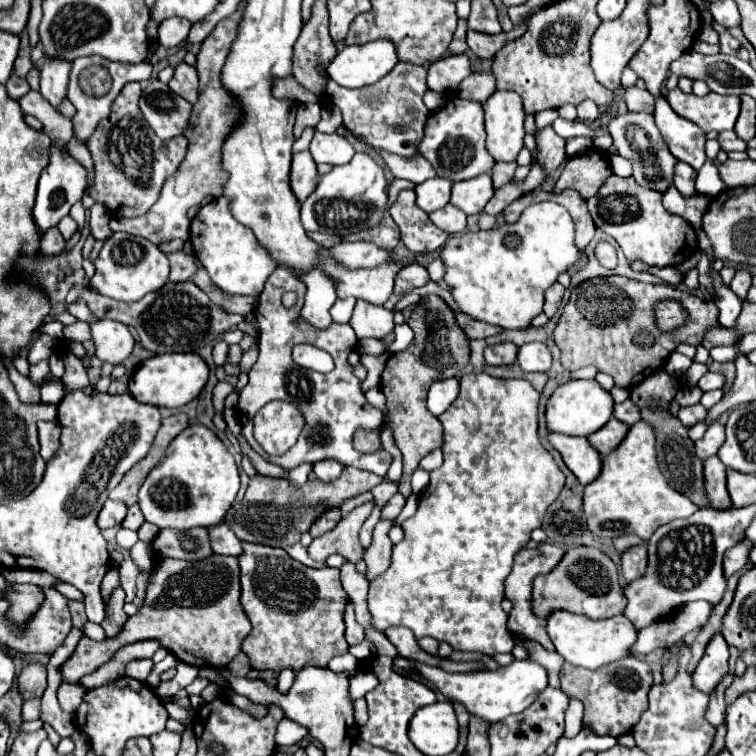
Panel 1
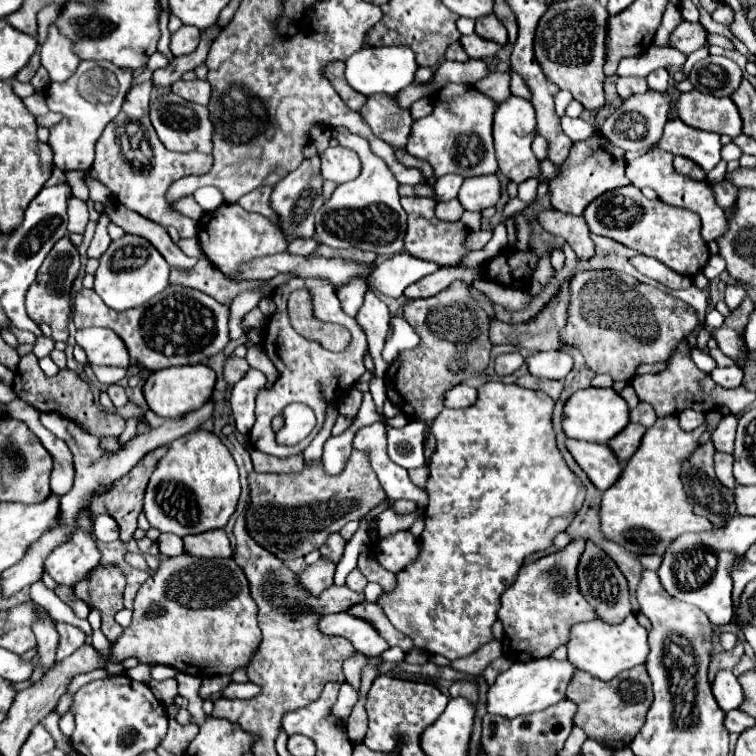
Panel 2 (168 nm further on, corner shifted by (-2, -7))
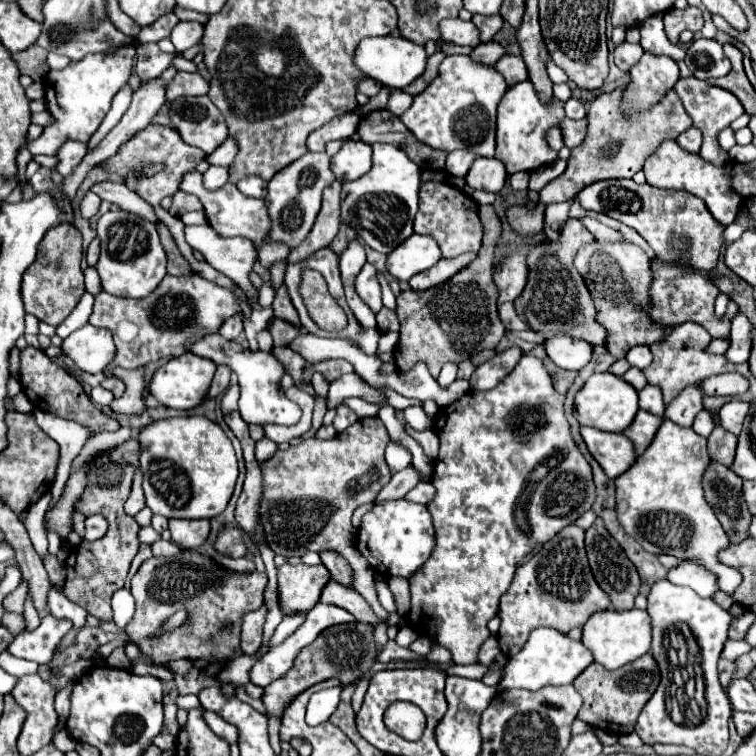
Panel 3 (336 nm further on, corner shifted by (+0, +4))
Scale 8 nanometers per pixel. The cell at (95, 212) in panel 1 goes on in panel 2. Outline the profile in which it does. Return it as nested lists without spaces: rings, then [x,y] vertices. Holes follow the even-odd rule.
[[[101,212],[101,218],[99,218],[99,222],[97,222],[97,230],[95,230],[95,236],[93,236],[93,240],[91,240],[91,244],[89,244],[89,250],[87,250],[87,256],[89,258],[99,258],[105,250],[107,250],[107,246],[111,244],[111,238],[109,238],[109,234],[107,234],[107,226],[111,224],[111,218],[105,214],[105,212]]]

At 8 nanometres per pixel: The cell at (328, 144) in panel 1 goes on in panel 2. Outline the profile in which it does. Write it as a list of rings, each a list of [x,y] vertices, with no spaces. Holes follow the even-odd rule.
[[[329,146],[325,152],[319,154],[319,158],[321,158],[323,180],[333,180],[337,184],[343,184],[359,176],[361,162],[353,150],[347,150],[343,146],[335,148]]]

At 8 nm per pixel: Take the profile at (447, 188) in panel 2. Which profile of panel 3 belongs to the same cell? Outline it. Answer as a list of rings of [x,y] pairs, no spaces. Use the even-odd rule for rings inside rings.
[[[457,149],[453,153],[447,155],[447,167],[445,171],[451,177],[465,177],[465,173],[469,171],[471,163],[477,159],[475,153],[465,153],[465,149]]]

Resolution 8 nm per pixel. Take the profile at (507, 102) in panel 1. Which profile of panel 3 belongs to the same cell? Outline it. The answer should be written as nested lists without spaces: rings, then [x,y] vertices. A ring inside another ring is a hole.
[[[531,81],[517,83],[507,89],[507,93],[503,95],[499,103],[499,111],[497,111],[497,153],[495,157],[505,163],[509,175],[517,171],[535,171],[557,159],[557,151],[549,147],[545,135],[563,117],[565,117],[563,101],[553,97],[549,103],[543,103]]]

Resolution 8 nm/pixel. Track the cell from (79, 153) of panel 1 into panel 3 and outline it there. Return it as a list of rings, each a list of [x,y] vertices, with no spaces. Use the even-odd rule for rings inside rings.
[[[87,191],[85,197],[81,199],[81,215],[83,215],[85,219],[91,219],[91,217],[99,211],[99,205],[101,205],[99,196],[91,193],[91,191]]]

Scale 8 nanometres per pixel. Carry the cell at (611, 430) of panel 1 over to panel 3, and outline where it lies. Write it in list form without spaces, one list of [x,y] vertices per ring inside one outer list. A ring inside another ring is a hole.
[[[639,409],[633,425],[629,425],[629,429],[625,429],[625,435],[633,441],[633,445],[637,449],[637,455],[641,455],[651,445],[661,421],[663,421],[661,417]]]

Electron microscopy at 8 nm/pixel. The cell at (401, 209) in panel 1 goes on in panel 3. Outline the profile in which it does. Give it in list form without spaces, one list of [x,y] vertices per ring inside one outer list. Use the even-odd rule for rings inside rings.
[[[425,181],[419,191],[419,211],[415,217],[415,233],[419,235],[431,235],[441,245],[443,257],[457,257],[467,251],[479,251],[481,249],[481,237],[483,237],[483,225],[477,213],[479,205],[469,197],[465,191],[447,185],[445,181]]]

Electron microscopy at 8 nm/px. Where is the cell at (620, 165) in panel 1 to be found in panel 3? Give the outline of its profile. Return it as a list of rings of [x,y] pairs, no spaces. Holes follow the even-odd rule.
[[[665,141],[643,165],[643,173],[649,185],[665,189],[683,189],[687,193],[701,197],[707,203],[711,215],[723,225],[731,225],[743,203],[753,197],[753,193],[745,189],[745,181],[753,181],[753,177],[749,177],[753,169],[755,165],[751,161],[729,161],[723,167],[715,167],[709,161],[705,161],[699,153],[685,153],[685,149],[681,149],[675,141]]]

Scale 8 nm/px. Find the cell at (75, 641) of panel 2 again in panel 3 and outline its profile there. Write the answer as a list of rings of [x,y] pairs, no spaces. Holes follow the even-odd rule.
[[[51,585],[49,587],[49,593],[47,593],[47,605],[51,609],[51,613],[55,617],[61,617],[61,619],[71,619],[73,621],[73,627],[83,627],[85,625],[85,619],[87,619],[87,613],[85,609],[81,609],[77,603],[69,601],[63,593],[63,589],[57,589],[57,585]]]

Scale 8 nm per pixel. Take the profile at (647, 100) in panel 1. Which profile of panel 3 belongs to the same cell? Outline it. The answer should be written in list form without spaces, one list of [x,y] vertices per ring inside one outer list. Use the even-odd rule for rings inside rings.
[[[623,41],[621,45],[617,45],[617,47],[615,47],[613,55],[615,55],[615,63],[617,63],[617,67],[619,67],[619,69],[623,69],[623,71],[629,71],[629,69],[631,69],[639,59],[641,59],[643,49],[641,49],[641,45],[639,45],[639,43]]]

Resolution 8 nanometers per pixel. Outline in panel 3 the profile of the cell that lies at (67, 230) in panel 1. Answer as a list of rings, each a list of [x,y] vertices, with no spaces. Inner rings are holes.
[[[65,141],[65,145],[61,145],[61,149],[57,151],[57,171],[65,177],[69,175],[77,163],[83,159],[83,155],[87,153],[87,143],[81,143],[81,141]]]

